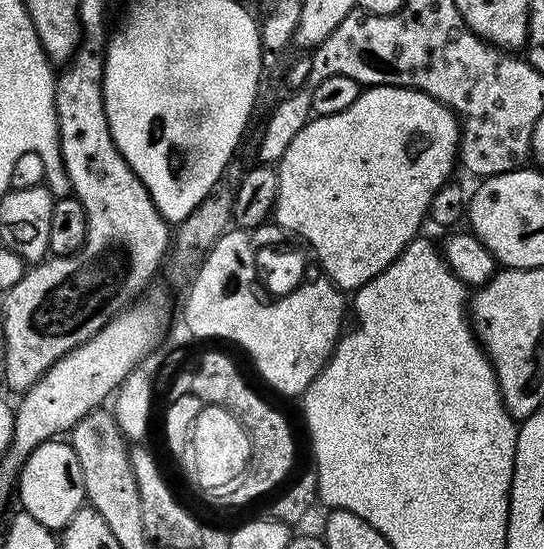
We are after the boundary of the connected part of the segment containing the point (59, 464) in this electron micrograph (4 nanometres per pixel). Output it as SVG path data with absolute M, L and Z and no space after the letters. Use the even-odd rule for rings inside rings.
M66 440L41 442L28 456L18 472L16 498L19 498L21 509L27 510L40 524L48 529L61 532L76 516L76 512L86 502L84 476L80 468L80 460L76 456L73 445Z

